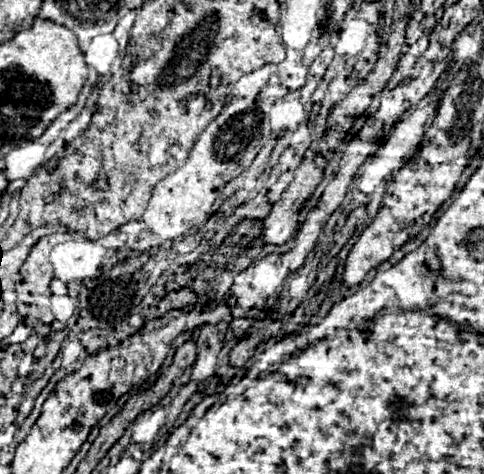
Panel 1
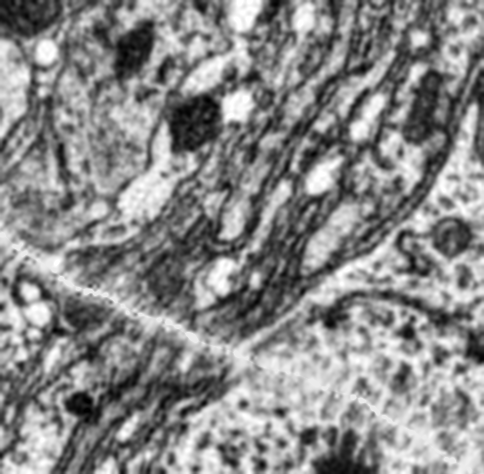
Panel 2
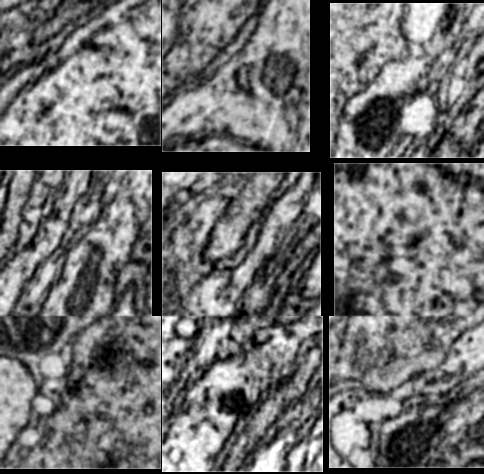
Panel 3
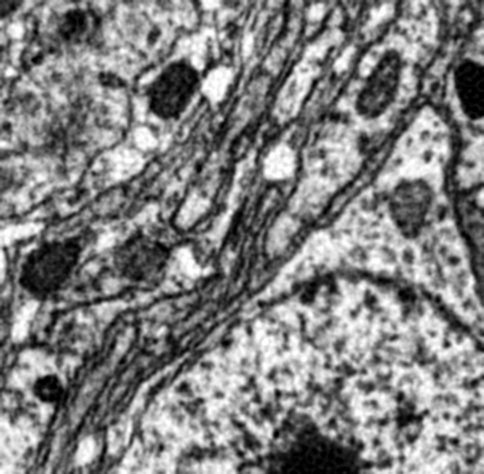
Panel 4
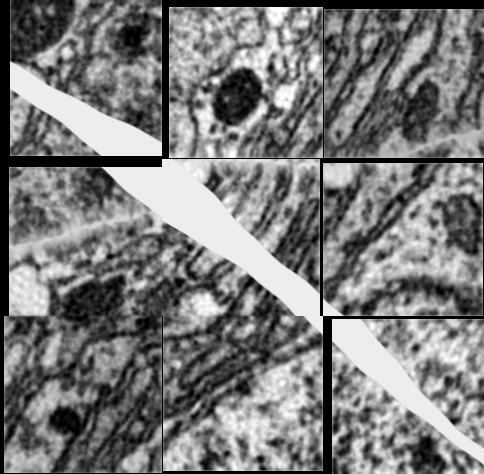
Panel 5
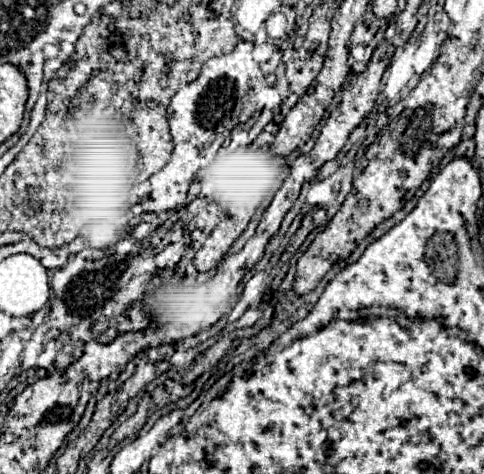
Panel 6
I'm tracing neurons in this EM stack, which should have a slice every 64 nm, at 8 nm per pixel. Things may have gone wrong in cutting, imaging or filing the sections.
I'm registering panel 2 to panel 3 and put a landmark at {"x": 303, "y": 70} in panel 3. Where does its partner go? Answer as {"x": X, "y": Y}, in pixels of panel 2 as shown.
{"x": 475, "y": 238}

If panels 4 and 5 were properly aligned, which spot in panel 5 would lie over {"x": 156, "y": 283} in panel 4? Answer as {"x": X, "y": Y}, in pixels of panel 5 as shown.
{"x": 174, "y": 316}

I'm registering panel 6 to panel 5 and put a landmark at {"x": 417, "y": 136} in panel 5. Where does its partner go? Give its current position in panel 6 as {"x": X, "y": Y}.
{"x": 413, "y": 152}

